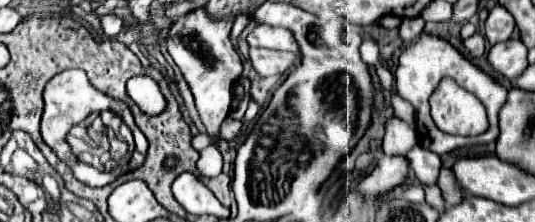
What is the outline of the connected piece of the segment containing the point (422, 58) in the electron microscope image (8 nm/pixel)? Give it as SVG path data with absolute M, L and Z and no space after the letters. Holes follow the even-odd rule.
M421 35L419 41L415 41L413 45L407 47L407 51L401 53L399 57L399 65L395 71L395 89L397 93L407 99L415 111L417 111L417 137L419 143L425 149L431 149L433 153L449 153L457 147L465 147L465 145L479 145L479 143L491 143L497 139L499 129L497 129L497 113L503 107L505 99L507 99L507 89L499 83L495 83L489 75L485 75L479 67L475 67L471 61L467 61L455 47L451 47L447 41L439 39L439 37L431 37L431 35ZM441 77L451 77L459 87L471 91L485 107L487 107L487 115L489 115L489 129L483 135L477 137L459 137L459 135L447 135L439 129L433 129L433 119L429 115L429 97L435 91L435 85L439 85Z

